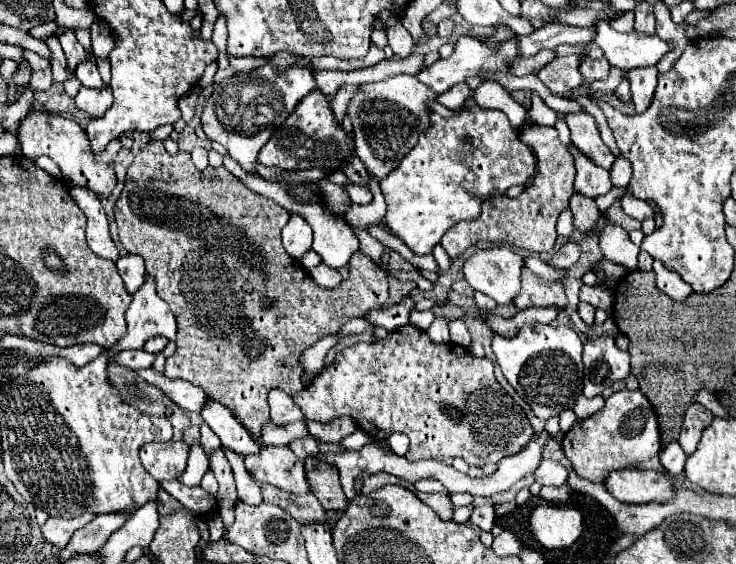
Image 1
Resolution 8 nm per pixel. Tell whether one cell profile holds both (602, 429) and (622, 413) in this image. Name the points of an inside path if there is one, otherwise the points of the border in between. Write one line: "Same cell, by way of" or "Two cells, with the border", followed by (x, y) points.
Same cell, by way of (599, 427)

